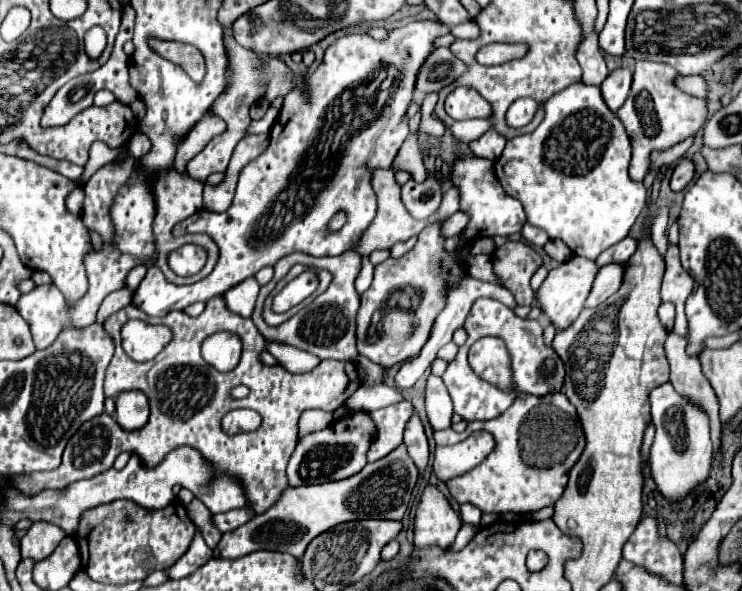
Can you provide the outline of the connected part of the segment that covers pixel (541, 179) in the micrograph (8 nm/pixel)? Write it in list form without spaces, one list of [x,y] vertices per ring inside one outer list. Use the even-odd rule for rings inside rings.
[[[574,82],[570,88],[564,88],[546,100],[542,110],[544,120],[534,132],[506,142],[500,164],[498,160],[494,164],[496,178],[508,196],[522,202],[532,226],[542,228],[550,238],[560,238],[574,254],[598,258],[606,248],[628,236],[648,200],[644,184],[634,182],[628,176],[630,138],[618,116],[606,106],[600,86]]]

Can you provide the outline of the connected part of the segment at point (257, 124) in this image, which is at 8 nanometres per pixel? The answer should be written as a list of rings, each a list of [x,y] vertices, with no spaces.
[[[269,107],[265,116],[260,120],[252,120],[250,126],[248,127],[248,134],[269,134],[270,139],[270,130],[274,125],[274,122],[278,120],[279,110],[274,107]]]

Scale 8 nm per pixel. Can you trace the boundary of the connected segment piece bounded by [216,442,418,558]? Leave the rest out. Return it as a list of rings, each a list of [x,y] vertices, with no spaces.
[[[402,442],[396,450],[390,452],[390,456],[366,464],[358,474],[346,480],[314,484],[306,488],[286,488],[282,500],[278,500],[278,504],[270,506],[266,512],[254,516],[250,524],[242,524],[236,530],[224,532],[216,546],[216,554],[222,558],[238,558],[254,550],[276,550],[302,558],[306,546],[316,536],[342,522],[362,520],[362,518],[402,520],[408,502],[412,498],[416,480],[418,480],[418,468],[414,460],[408,456],[406,444]]]

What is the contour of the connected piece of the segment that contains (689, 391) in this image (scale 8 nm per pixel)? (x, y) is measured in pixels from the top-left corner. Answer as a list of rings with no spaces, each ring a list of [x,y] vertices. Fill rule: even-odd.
[[[672,332],[666,338],[666,356],[670,362],[670,382],[680,396],[684,396],[690,404],[702,408],[712,424],[712,440],[714,440],[714,456],[720,454],[722,446],[722,424],[718,418],[718,400],[710,382],[702,374],[700,360],[694,356],[686,356],[687,339],[674,336]]]

